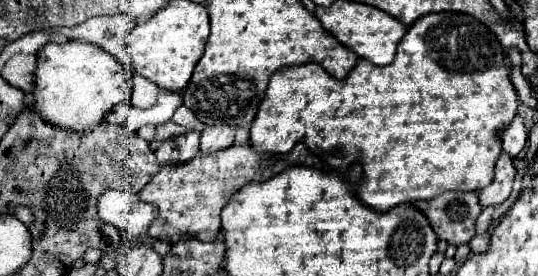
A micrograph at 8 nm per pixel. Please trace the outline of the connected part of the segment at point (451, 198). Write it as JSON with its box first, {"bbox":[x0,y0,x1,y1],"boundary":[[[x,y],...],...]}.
{"bbox":[411,193,481,245],"boundary":[[[441,193],[411,205],[429,219],[435,235],[449,245],[463,245],[475,237],[475,219],[481,213],[477,193]]]}

